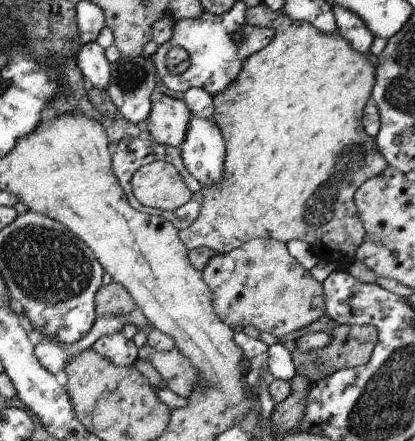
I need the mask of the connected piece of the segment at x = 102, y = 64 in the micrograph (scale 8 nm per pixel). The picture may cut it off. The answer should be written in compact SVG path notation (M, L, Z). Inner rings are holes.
M98 42L86 43L79 47L76 61L85 79L90 79L93 87L108 89L111 63L106 59L105 49Z

